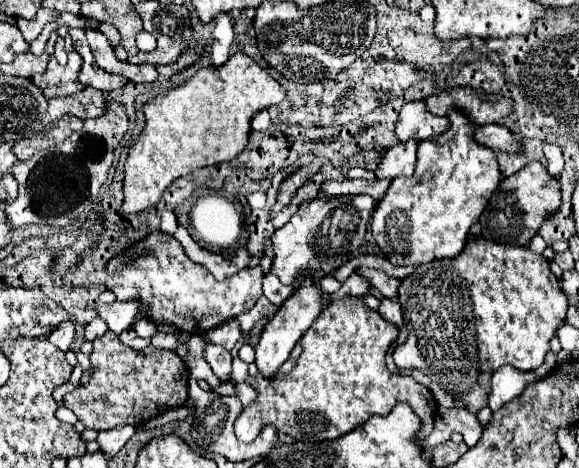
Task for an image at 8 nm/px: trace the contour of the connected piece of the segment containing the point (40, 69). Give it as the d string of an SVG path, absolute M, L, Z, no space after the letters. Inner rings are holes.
M21 53L19 57L15 57L13 63L7 65L5 73L11 75L19 75L19 77L33 77L37 73L45 73L49 63L49 55L33 55L33 53Z

